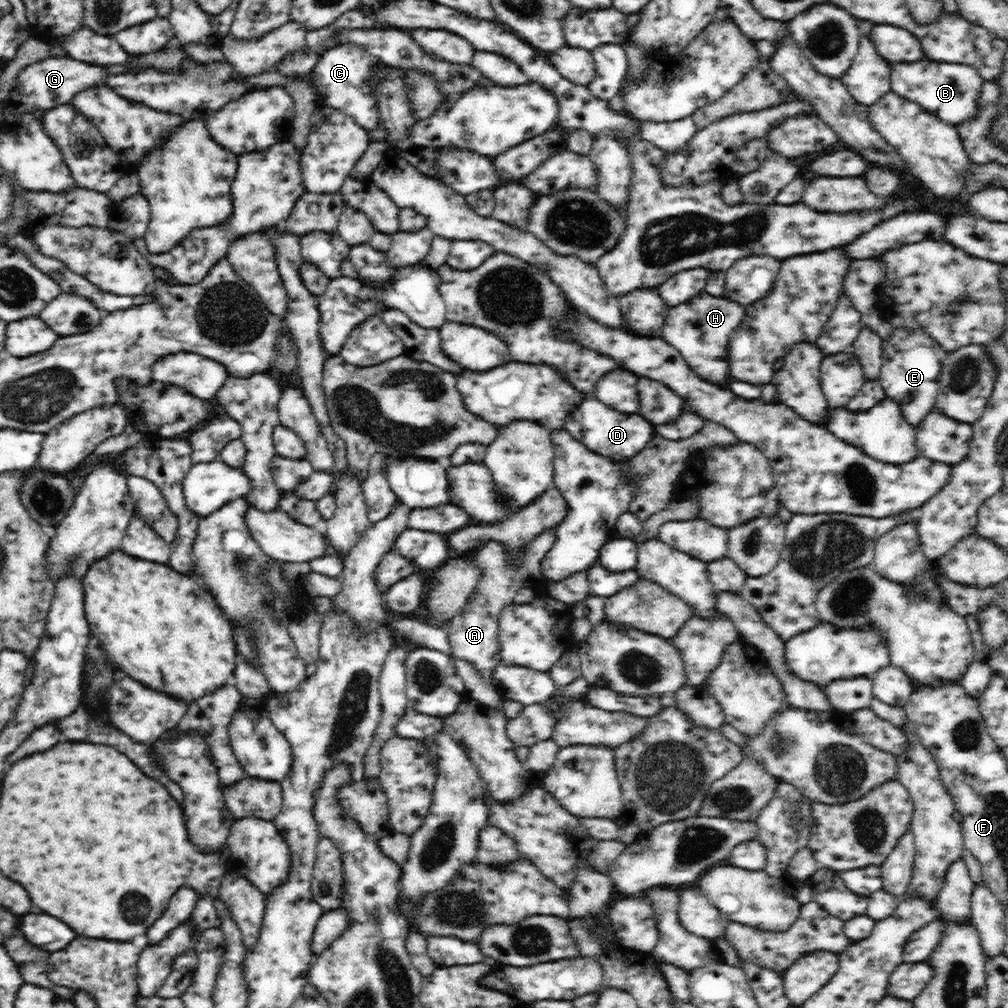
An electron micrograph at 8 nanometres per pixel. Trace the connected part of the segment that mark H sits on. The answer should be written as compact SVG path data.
M700 292L688 302L669 307L661 328L661 336L668 340L688 362L688 366L702 378L712 384L726 385L728 378L728 342L745 316L745 307L726 298L714 298L706 292Z

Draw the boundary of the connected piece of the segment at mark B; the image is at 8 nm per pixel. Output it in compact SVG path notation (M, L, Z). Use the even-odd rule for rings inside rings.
M924 58L913 63L891 63L891 66L891 91L919 104L941 121L959 125L978 115L979 108L982 107L979 104L979 94L986 81L972 65L930 61Z

